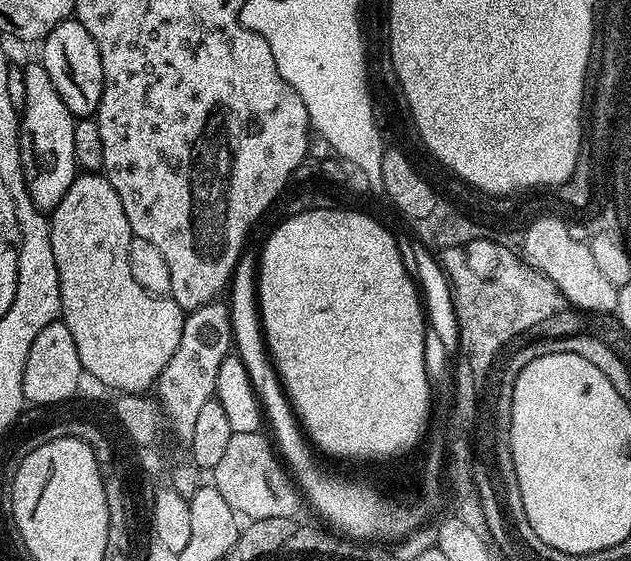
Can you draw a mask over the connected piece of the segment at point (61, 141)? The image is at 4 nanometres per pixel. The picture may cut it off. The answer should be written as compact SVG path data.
M40 63L25 66L24 75L24 107L20 111L18 123L18 150L22 174L28 187L28 195L36 208L53 211L68 195L68 187L72 187L74 178L79 172L76 151L72 147L74 138L75 117L64 107L64 99L52 84L48 71Z

